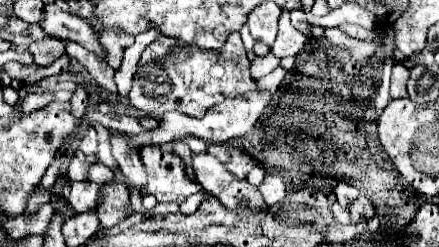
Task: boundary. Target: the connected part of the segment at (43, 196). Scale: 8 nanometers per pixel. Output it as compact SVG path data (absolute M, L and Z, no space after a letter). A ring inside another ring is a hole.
M38 185L35 186L33 189L33 194L31 194L29 202L27 202L25 212L35 212L35 210L37 210L37 206L41 206L41 204L49 202L49 198L51 198L52 195L53 194L48 194L48 190L40 189Z

